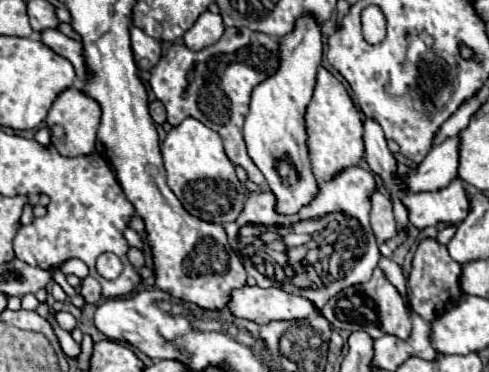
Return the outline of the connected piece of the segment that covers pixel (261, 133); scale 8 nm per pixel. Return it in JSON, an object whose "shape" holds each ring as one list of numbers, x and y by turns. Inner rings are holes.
{"shape":[[303,17,297,21,295,29,285,35,281,41,281,65,273,77,259,83,251,95,251,109,245,117,245,143,249,149,249,157,265,175,269,189,275,195,275,209,283,215,295,215,301,207,309,205,319,191,317,181,311,173,309,153,307,153,307,129,303,121,303,113,311,101,315,75,321,65,321,29,313,17],[289,159,297,171,295,181,285,181,277,165]]}

